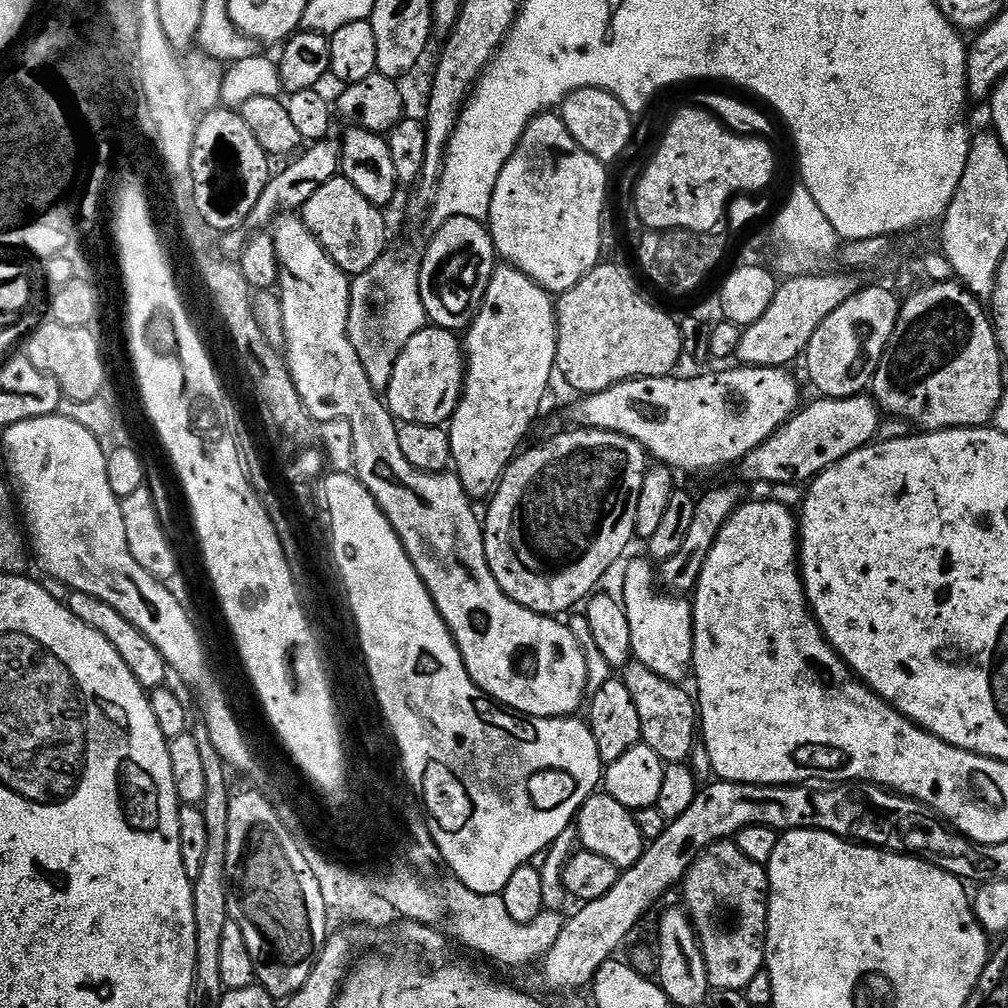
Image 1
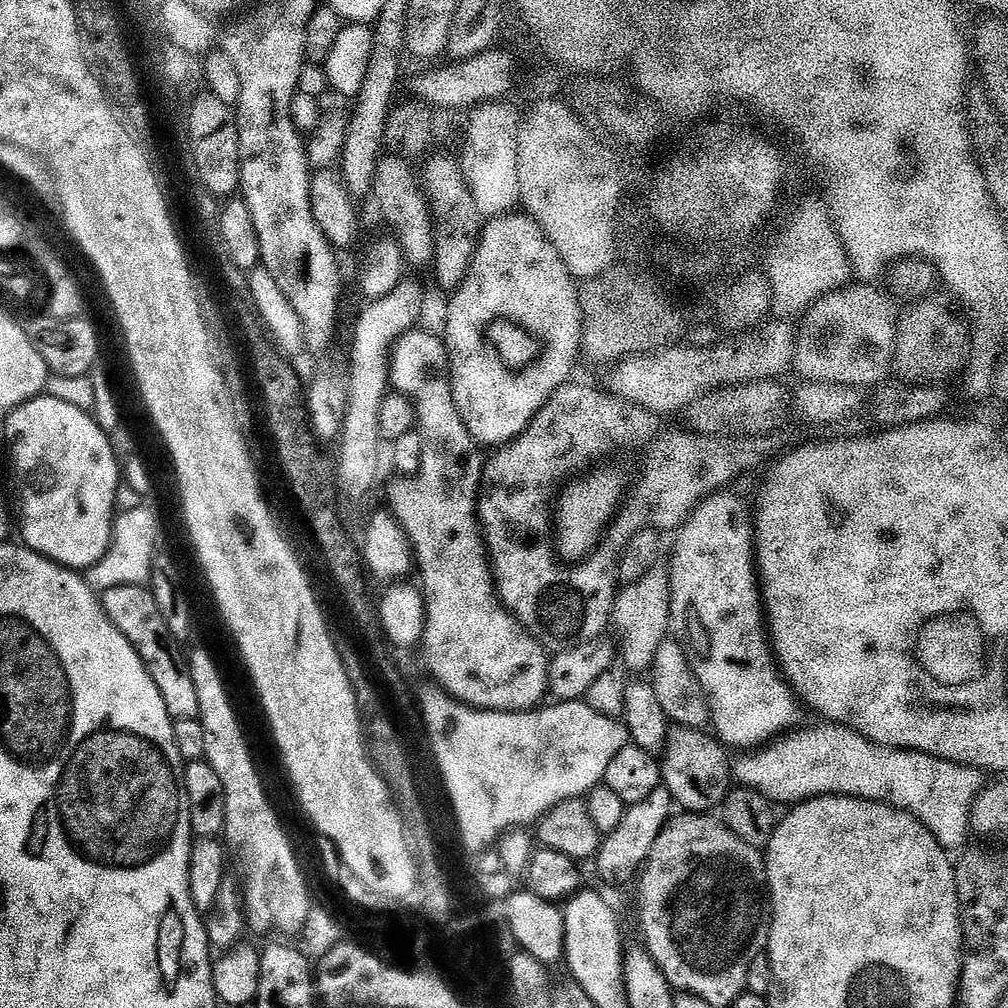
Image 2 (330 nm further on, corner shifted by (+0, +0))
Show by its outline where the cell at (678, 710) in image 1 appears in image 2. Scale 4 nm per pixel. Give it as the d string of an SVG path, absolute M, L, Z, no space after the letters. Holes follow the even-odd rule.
M676 726L668 733L668 745L662 757L662 784L670 790L673 801L681 804L684 812L711 813L719 809L733 787L733 774L731 772L732 760L726 751L725 745L721 744L715 735L709 734L696 726Z

